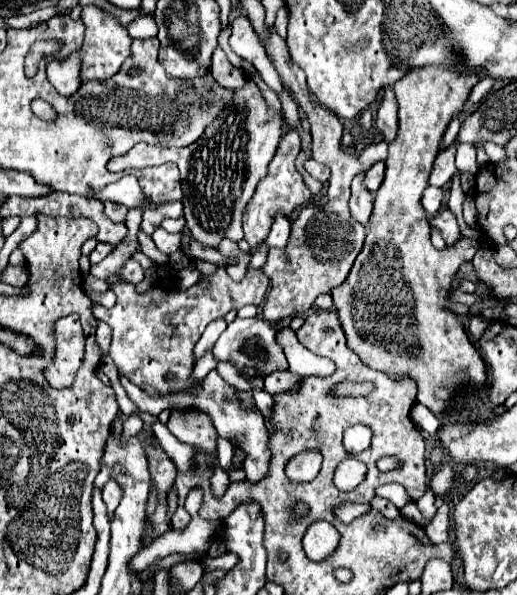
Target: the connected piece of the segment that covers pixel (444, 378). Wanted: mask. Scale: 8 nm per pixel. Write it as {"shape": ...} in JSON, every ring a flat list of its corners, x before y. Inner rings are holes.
{"shape":[[421,67,407,71,403,79,395,81,393,91,399,103,399,131,397,139,389,143,387,171,381,187,375,191,375,207,367,225,365,245,361,255,355,259,353,269,335,291,331,291,335,309,339,313,343,331,347,335,347,347,367,363,367,367,389,373,389,375,409,375,417,381,419,393,417,403,429,407,435,415,443,413,449,407,449,399,455,389,465,381,475,385,485,383,485,363,477,349,471,345,469,335,461,321,445,309,445,297,449,295,453,277,463,261,471,261,479,249,481,231,475,227,477,237,459,239,457,245,445,247,443,251,435,249,429,237,429,221,423,211,421,197,427,189,427,181,433,169,433,161,439,153,441,137,449,127,451,119,463,111,463,105,469,99,471,89,479,83,479,75,459,75,453,67]]}

